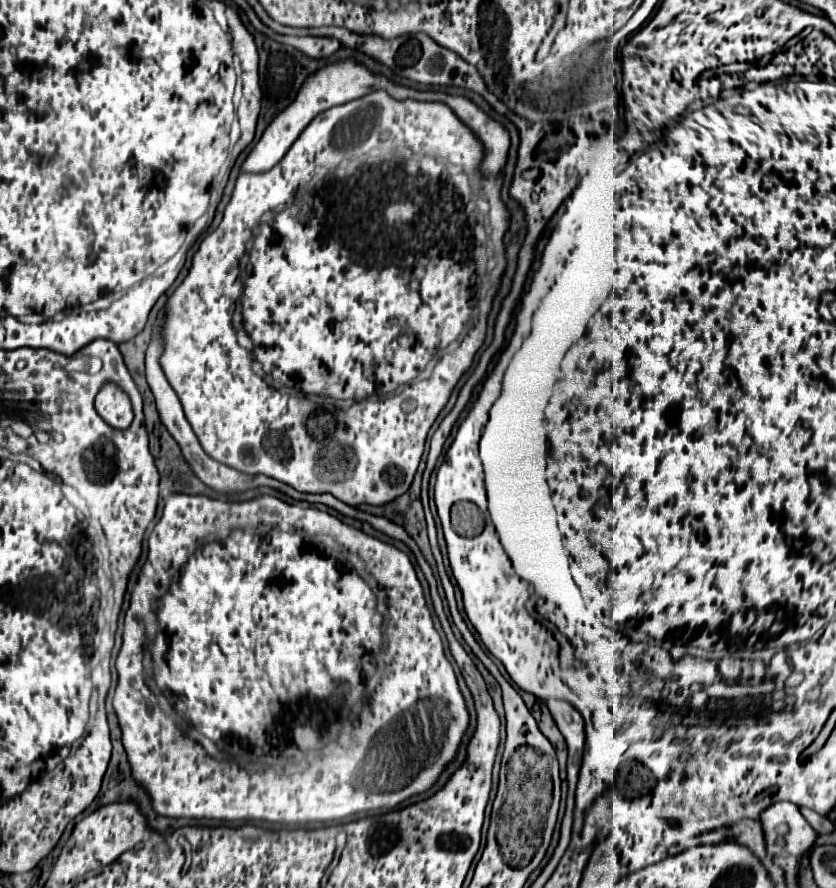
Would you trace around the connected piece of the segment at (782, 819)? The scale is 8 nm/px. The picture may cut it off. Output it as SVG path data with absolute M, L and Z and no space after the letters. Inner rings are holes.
M775 803L765 809L759 819L763 823L767 851L785 853L779 863L799 863L817 839L815 829L805 821L799 807L793 803ZM789 853L793 853L795 857Z

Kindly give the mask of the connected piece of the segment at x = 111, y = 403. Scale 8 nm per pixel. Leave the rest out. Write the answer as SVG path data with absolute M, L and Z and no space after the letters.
M105 383L95 397L97 413L115 429L127 429L133 421L133 409L127 393L115 383Z

